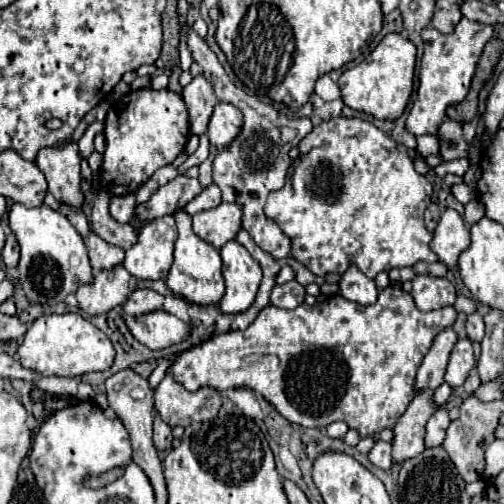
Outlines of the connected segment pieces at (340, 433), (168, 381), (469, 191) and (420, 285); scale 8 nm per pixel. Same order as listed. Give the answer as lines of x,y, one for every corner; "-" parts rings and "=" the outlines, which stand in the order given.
342,421
330,423
330,425
326,427
326,435
328,435
328,437
332,437
332,439
342,439
342,437
346,435
346,431
348,431
348,425
346,425
346,423
342,423
=
168,373
154,389
154,405
162,421
166,421
170,427
190,427
192,423
214,419
220,411
222,401
220,393
212,387
188,391
=
452,185
450,187
452,189
452,193
454,193
454,197
462,203
462,205
466,205
466,203
470,203
474,197
476,197
476,191
472,189
472,187
468,187
468,185
=
416,275
410,295
420,311
434,311
446,305
454,305
456,301
454,285
448,279
432,275

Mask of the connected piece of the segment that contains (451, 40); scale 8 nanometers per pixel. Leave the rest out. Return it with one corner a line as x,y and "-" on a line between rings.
466,17
460,19
454,33
450,35
442,35
434,27
422,31
424,55
420,67
420,87
416,91
416,101
412,103
412,109
406,119
406,131
410,131
416,137
436,133
438,123
442,123
442,119
446,117
446,107
450,103
460,103
466,97
478,63
478,55
482,53
482,47
492,37
492,33
492,25
482,25

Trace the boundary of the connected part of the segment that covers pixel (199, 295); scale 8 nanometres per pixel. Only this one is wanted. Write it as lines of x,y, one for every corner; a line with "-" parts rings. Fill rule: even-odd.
180,209
176,215
176,225
178,225
178,239
174,245
174,263
170,267
170,273
166,277
166,285
174,291
180,293
186,301
196,303
196,305
216,305
218,299
224,295
224,279
222,279
222,259
220,251
200,239
192,231
192,215

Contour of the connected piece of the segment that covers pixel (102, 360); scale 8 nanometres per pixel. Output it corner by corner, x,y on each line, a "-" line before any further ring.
52,313
38,317
32,327
28,327
20,347
18,347
20,363
26,369
38,371
46,377
58,375
58,377
78,377
90,371
104,371
114,363
114,347
110,339
94,327
88,319
84,319
80,313

